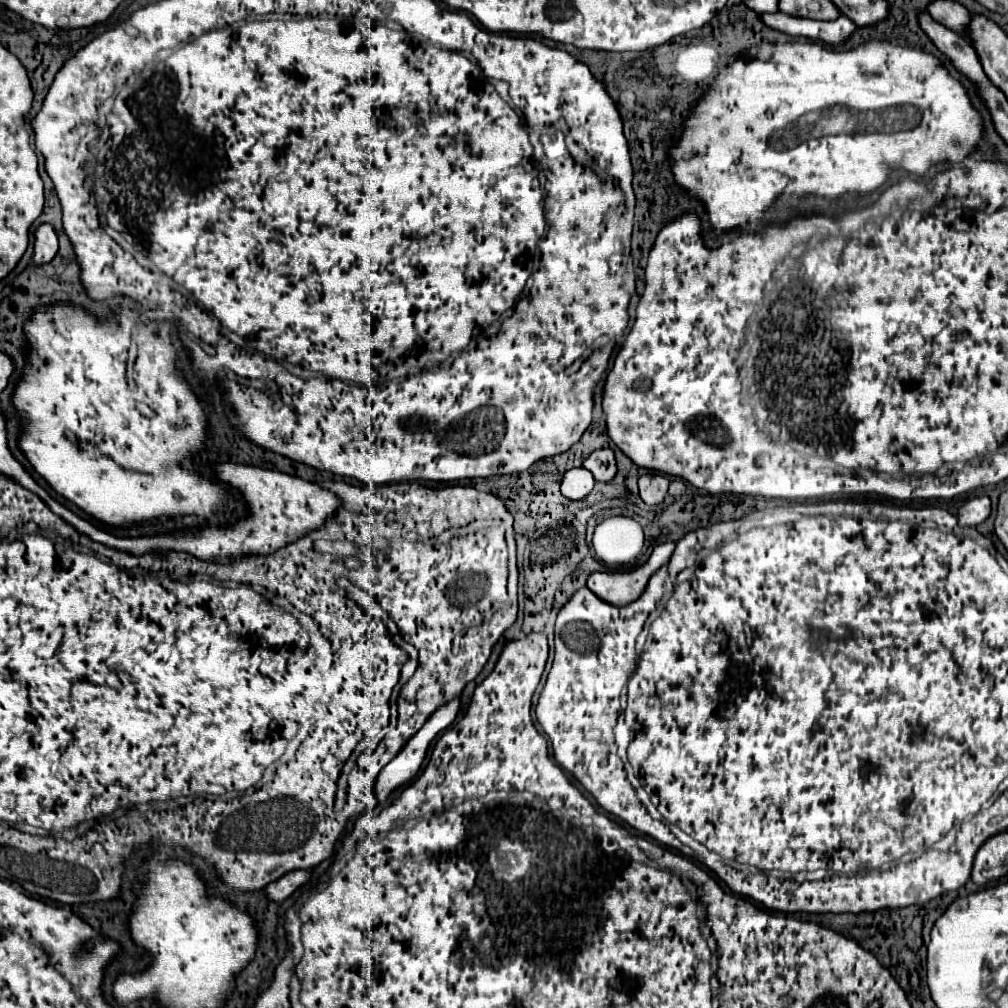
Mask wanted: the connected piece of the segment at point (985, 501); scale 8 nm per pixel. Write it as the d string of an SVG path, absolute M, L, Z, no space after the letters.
M986 495L974 497L958 509L958 525L974 527L974 525L980 525L988 515L990 515L990 499Z

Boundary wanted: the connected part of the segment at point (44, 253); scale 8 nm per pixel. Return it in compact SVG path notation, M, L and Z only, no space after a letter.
M40 225L36 231L36 241L34 241L34 265L46 265L48 261L54 259L58 251L58 237L52 225Z

